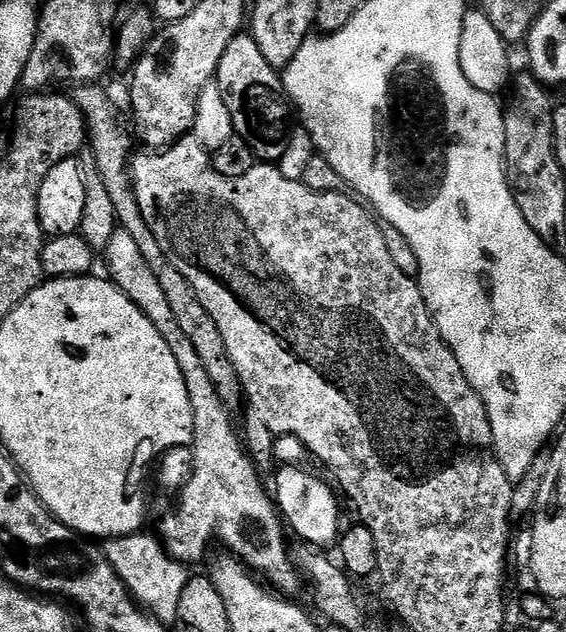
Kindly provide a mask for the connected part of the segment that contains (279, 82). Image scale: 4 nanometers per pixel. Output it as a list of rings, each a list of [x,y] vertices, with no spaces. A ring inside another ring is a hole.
[[[236,35],[231,45],[223,49],[223,57],[217,66],[215,87],[221,90],[221,99],[229,110],[229,119],[233,122],[232,134],[244,139],[258,160],[276,164],[285,152],[285,142],[291,131],[291,127],[284,123],[291,112],[291,103],[285,94],[284,78],[278,68],[269,64],[263,53],[259,53],[259,45],[255,45],[252,35]]]

